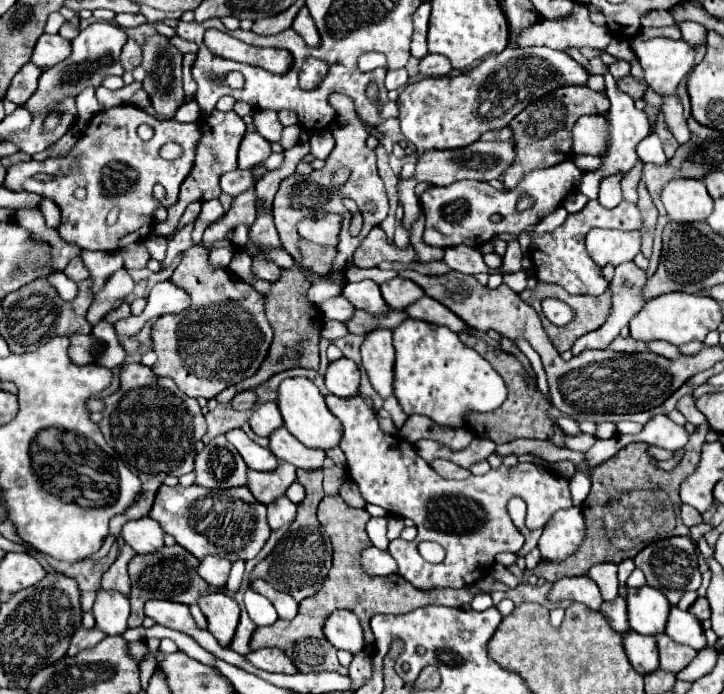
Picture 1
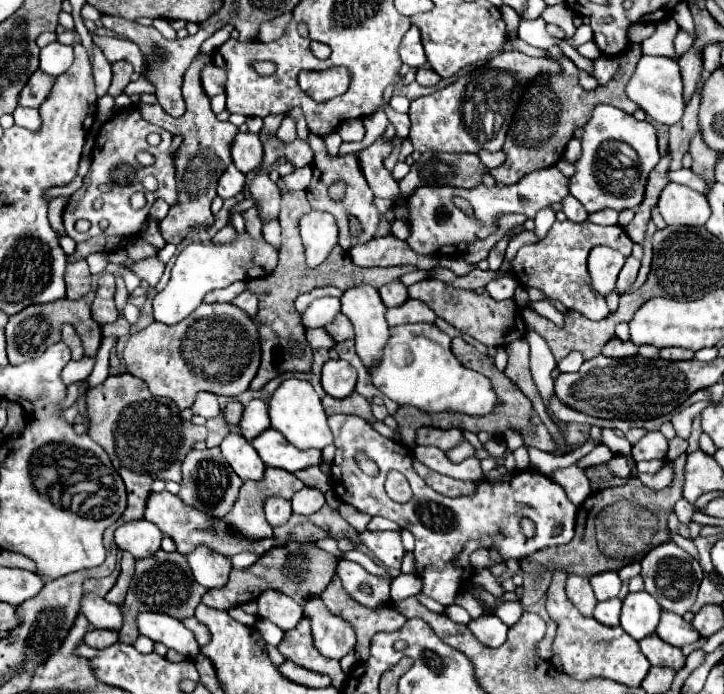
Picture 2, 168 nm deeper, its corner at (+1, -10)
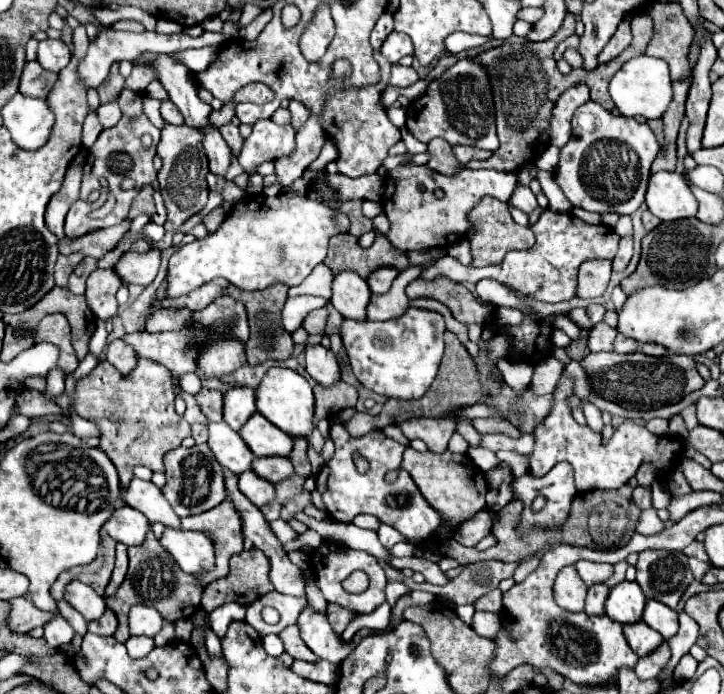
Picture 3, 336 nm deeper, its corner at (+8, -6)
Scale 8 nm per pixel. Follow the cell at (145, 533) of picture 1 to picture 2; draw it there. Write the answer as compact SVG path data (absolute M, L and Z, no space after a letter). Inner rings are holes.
M133 521L115 529L115 543L121 551L129 551L135 559L145 559L161 549L163 533L149 521Z

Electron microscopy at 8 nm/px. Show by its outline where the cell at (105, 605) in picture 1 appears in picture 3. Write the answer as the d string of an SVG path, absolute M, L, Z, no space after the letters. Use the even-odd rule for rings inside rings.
M74 579L72 583L68 583L68 587L64 589L64 599L86 619L86 621L94 621L100 619L106 603L104 599L86 583Z

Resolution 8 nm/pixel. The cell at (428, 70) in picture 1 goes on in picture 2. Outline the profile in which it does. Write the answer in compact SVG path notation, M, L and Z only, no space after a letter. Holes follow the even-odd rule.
M423 67L417 71L415 79L417 79L419 85L425 85L425 87L433 87L433 85L437 85L437 83L441 81L441 77L435 75L435 71L431 71L431 69L423 69Z

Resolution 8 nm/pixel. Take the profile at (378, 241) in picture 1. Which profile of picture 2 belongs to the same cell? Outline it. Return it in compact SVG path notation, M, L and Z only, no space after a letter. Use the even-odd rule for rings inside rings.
M387 235L373 237L369 243L355 245L349 251L353 263L357 267L393 267L393 265L415 265L417 269L433 269L437 265L437 257L417 255L407 247L405 241Z

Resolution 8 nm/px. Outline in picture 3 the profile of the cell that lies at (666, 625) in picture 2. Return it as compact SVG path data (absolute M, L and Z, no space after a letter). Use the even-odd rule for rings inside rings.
M656 599L646 601L642 621L648 623L652 629L656 629L664 639L674 637L678 631L678 613Z

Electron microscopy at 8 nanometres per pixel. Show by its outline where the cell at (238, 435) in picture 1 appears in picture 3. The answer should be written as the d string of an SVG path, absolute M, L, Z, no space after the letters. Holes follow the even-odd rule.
M224 421L208 423L208 447L212 449L218 463L236 475L252 467L252 451L242 441L242 437Z

